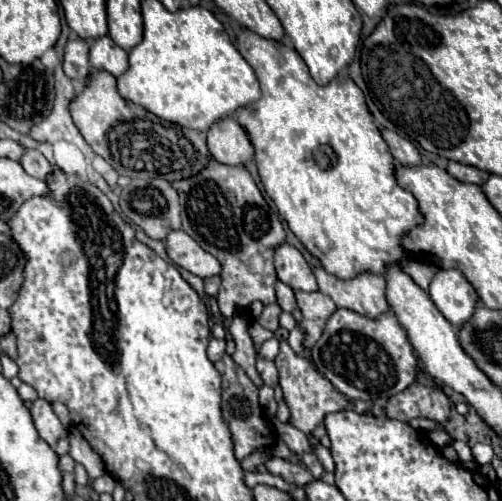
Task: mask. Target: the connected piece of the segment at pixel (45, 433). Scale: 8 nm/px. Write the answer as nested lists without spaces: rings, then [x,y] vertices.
[[[36,400],[32,404],[32,418],[36,424],[38,434],[48,442],[50,448],[56,448],[56,442],[68,436],[68,430],[60,424],[58,416],[52,412],[52,406],[46,400]]]

